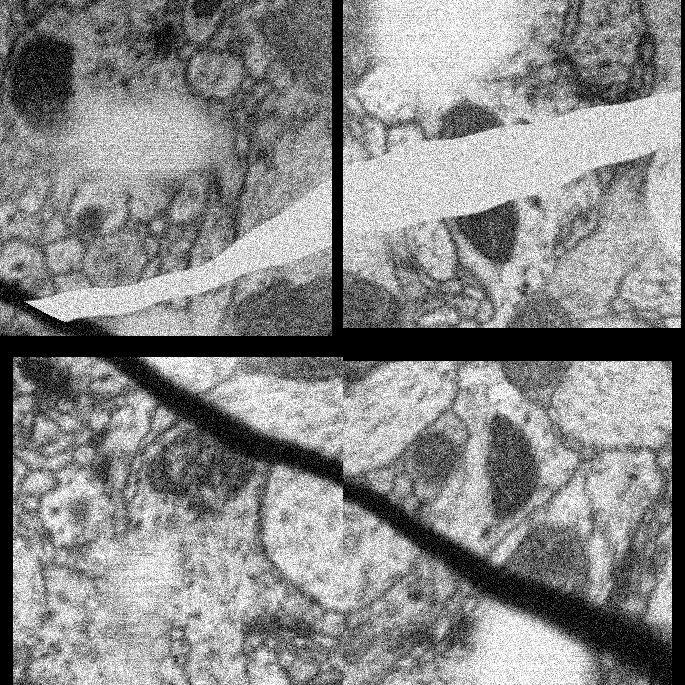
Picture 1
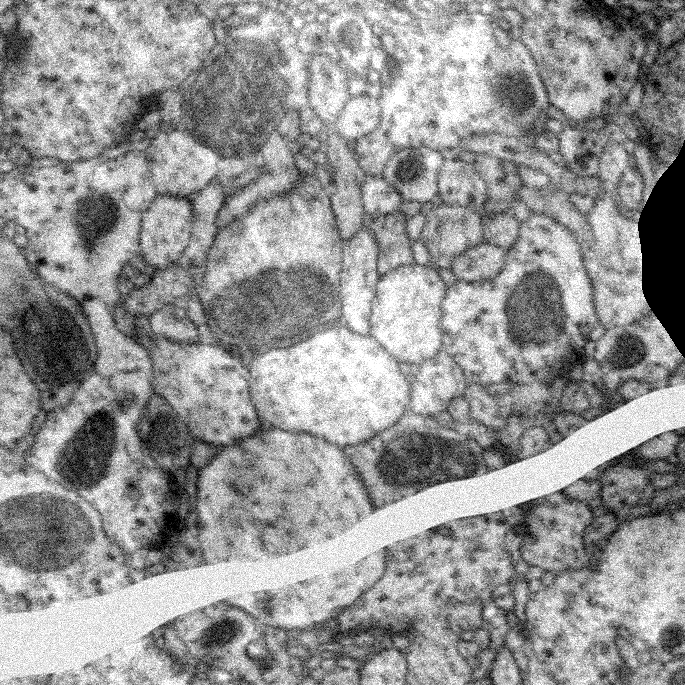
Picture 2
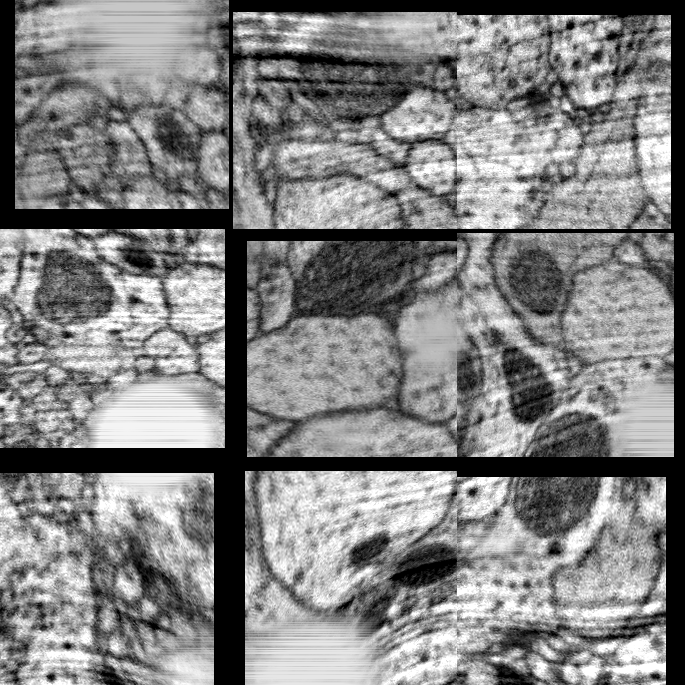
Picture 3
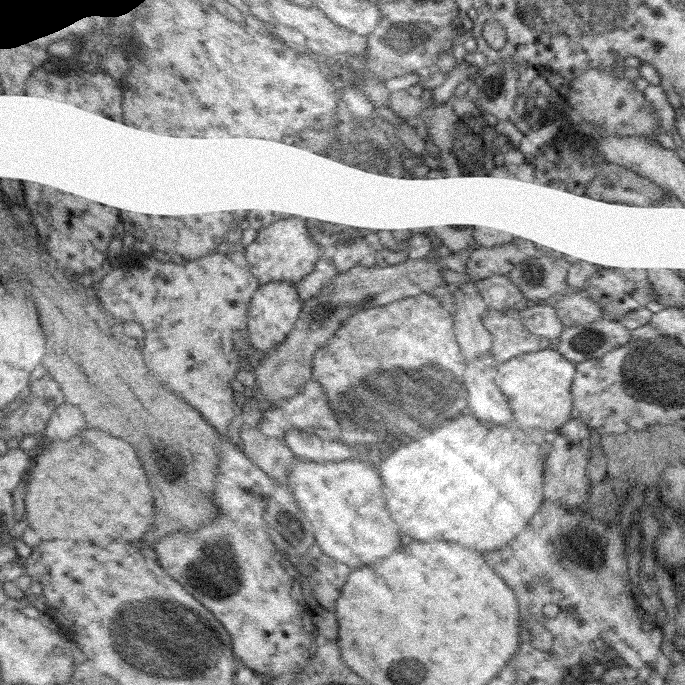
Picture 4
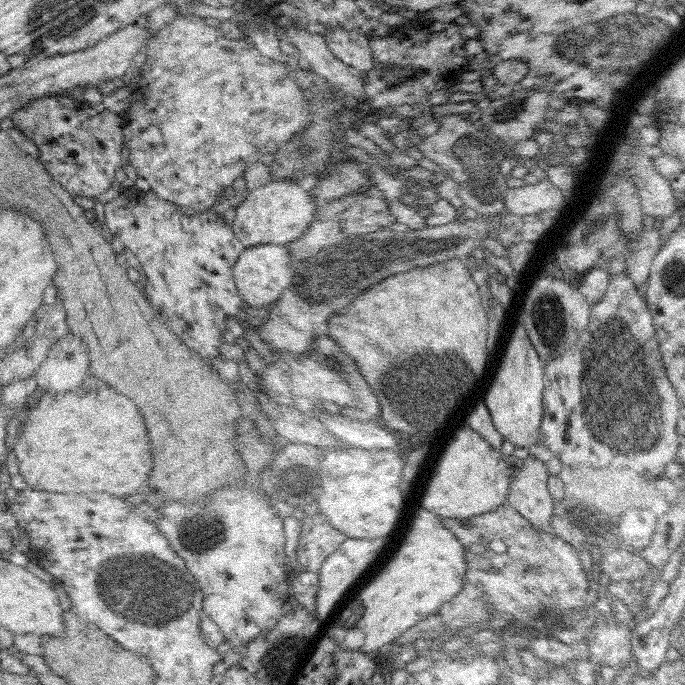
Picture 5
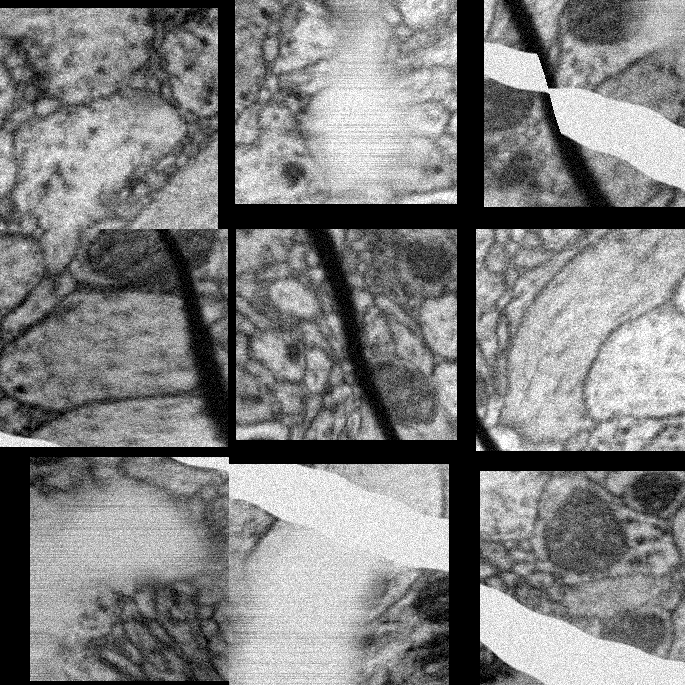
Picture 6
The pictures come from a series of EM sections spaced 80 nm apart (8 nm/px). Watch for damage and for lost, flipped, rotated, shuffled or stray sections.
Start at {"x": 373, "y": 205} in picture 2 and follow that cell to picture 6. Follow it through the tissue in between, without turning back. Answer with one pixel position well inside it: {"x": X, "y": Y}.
{"x": 318, "y": 371}

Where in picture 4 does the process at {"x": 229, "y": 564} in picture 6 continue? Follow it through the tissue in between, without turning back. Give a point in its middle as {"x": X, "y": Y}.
{"x": 598, "y": 621}

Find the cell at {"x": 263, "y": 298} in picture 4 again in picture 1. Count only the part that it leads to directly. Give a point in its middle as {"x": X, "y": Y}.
{"x": 426, "y": 238}

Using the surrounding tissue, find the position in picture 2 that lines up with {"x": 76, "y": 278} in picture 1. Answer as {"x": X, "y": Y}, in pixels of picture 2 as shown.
{"x": 484, "y": 250}

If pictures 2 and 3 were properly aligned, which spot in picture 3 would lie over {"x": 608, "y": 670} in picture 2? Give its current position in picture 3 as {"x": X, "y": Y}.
{"x": 19, "y": 626}

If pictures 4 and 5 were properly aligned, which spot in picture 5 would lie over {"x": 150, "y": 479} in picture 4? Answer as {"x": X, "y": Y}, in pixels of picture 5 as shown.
{"x": 146, "y": 433}

